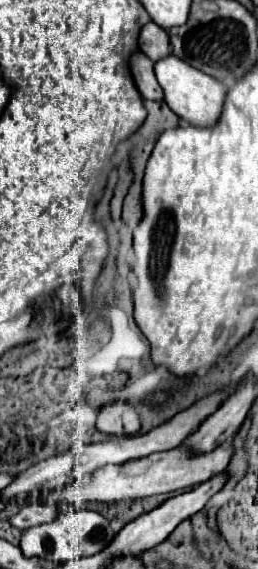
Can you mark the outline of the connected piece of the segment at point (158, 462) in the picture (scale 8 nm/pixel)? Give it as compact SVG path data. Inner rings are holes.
M227 441L219 447L215 447L209 453L193 453L189 451L189 447L179 445L171 451L163 451L163 453L153 453L135 461L127 461L123 465L113 465L113 467L103 467L101 471L95 471L91 477L87 479L79 479L75 483L71 483L69 487L57 491L57 495L41 495L39 501L67 501L67 503L75 503L75 505L83 505L85 501L121 501L121 499L139 499L139 497L149 497L149 495L157 495L157 493L169 493L169 491L177 491L177 489L185 489L185 487L195 487L201 485L203 481L207 481L209 477L221 473L227 469L231 457L233 457L233 443Z

